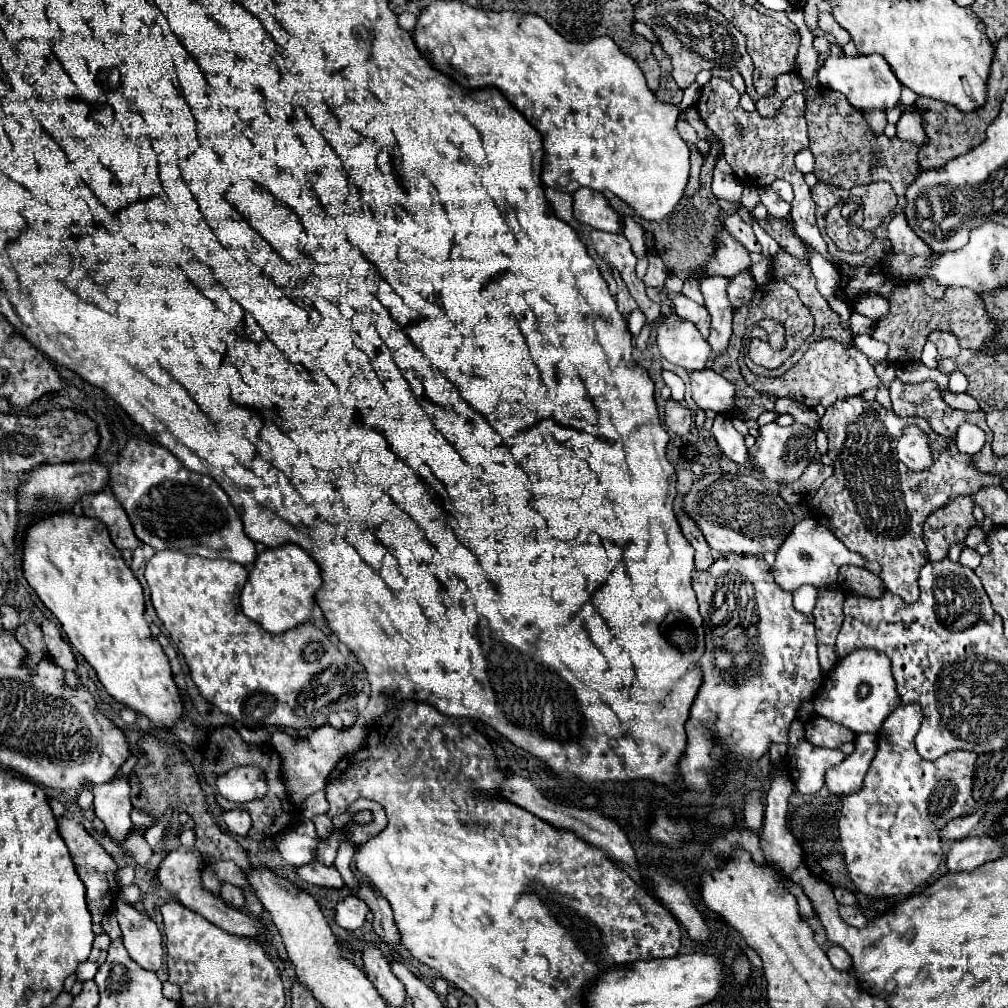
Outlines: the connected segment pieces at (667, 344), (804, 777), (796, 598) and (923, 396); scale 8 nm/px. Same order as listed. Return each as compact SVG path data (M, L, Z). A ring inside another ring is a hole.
M679 316L665 318L657 328L657 346L661 356L685 370L705 370L709 366L709 344L703 336Z
M803 736L795 746L789 746L783 758L783 768L789 772L795 788L801 794L815 794L825 786L825 768L839 764L843 758L845 754L839 748L819 748L807 742Z
M801 586L797 592L793 592L793 608L801 614L811 614L815 598L817 598L817 588Z
M897 378L891 382L891 402L893 402L893 408L895 408L895 414L897 416L921 416L929 422L929 426L941 434L941 436L947 436L947 438L953 438L955 432L957 432L957 426L961 422L973 422L977 424L979 428L983 428L987 432L987 444L993 440L993 436L989 436L989 426L985 424L985 412L979 410L979 412L961 412L961 410L955 410L951 406L945 404L945 400L941 398L941 388L937 382L921 382L921 384L903 384L899 382Z

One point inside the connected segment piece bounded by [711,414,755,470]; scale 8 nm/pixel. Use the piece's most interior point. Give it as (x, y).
(728, 439)

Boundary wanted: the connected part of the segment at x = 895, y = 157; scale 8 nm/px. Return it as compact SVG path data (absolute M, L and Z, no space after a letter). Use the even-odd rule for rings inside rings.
M825 86L805 90L805 104L807 104L805 120L809 128L809 140L811 140L809 150L817 160L815 176L821 182L845 190L861 184L887 180L897 194L895 212L903 210L905 190L913 184L913 180L919 174L917 144L899 138L887 138L885 134L875 134L873 130L869 130L863 114L857 108L853 108L843 94L833 92Z

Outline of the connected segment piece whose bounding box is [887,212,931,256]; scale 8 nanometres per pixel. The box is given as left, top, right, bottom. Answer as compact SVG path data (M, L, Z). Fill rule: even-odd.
M903 212L893 216L887 230L889 230L889 240L895 252L909 252L909 256L927 256L931 252L929 246L909 228Z

